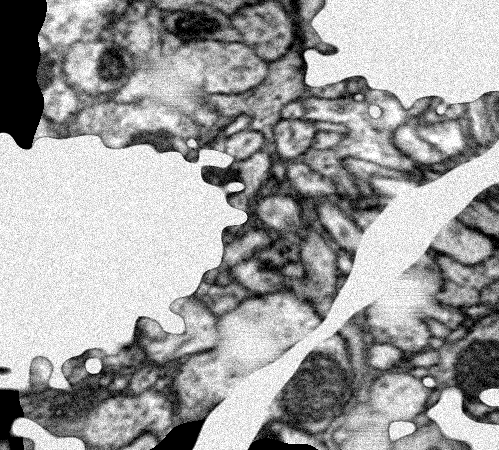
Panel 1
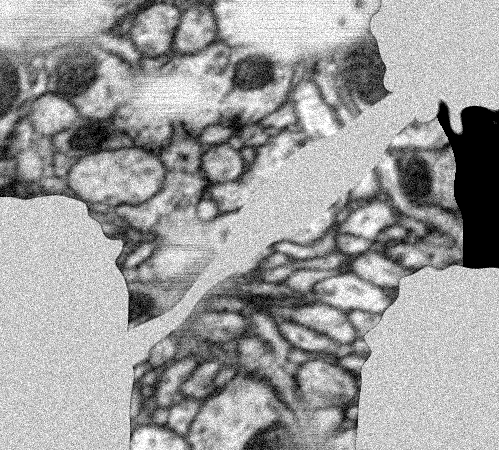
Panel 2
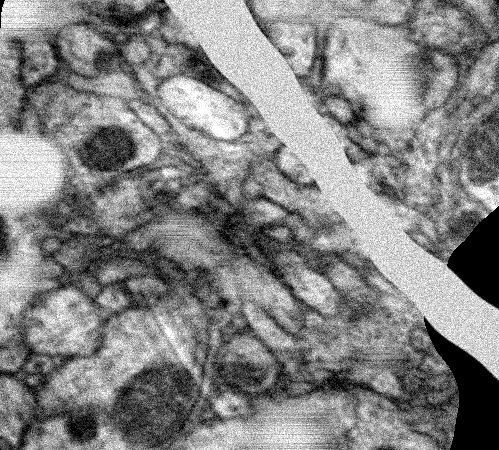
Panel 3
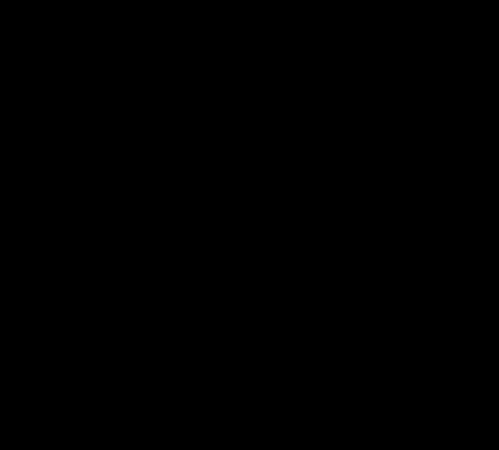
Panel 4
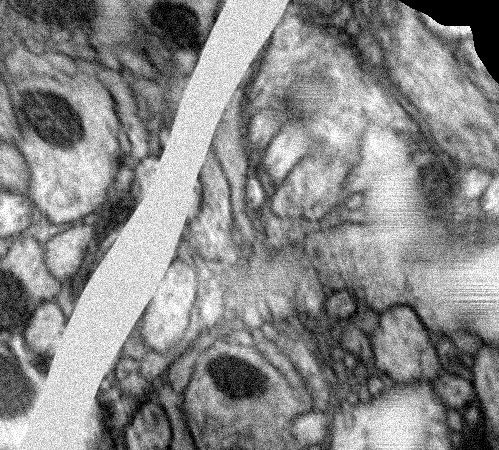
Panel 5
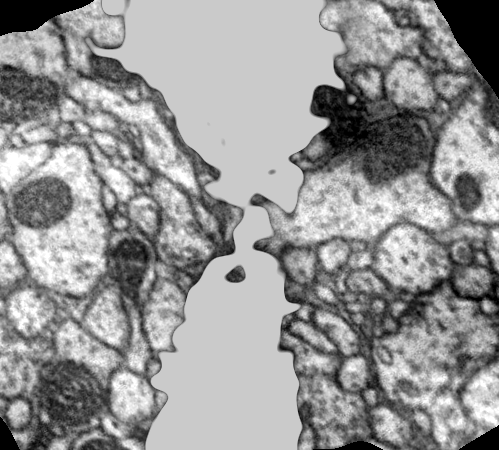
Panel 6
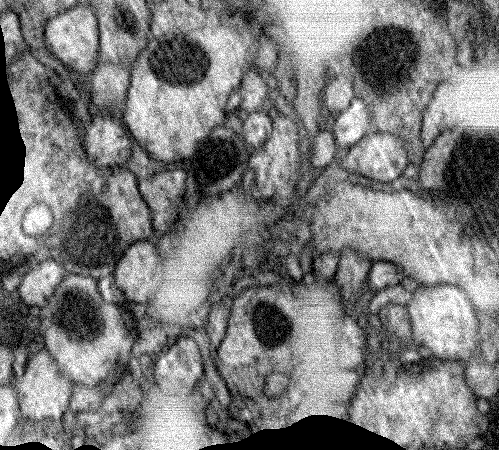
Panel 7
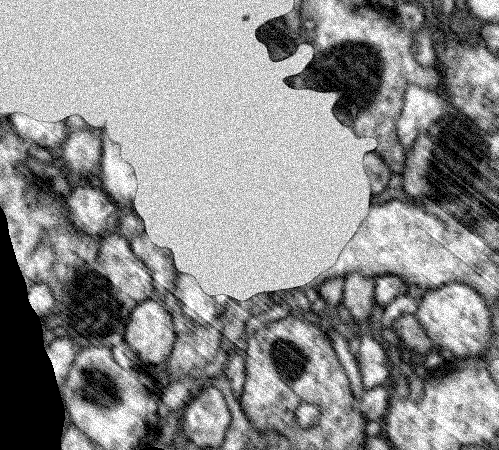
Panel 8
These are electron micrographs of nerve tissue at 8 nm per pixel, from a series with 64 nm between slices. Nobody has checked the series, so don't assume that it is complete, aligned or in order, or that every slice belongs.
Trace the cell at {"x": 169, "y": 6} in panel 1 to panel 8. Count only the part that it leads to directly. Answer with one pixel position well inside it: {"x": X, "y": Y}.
{"x": 149, "y": 332}

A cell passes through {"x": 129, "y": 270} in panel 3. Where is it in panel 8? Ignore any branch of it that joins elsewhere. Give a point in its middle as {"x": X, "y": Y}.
{"x": 412, "y": 337}

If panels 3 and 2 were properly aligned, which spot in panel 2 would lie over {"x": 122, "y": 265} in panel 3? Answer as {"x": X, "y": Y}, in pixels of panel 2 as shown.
{"x": 166, "y": 378}

